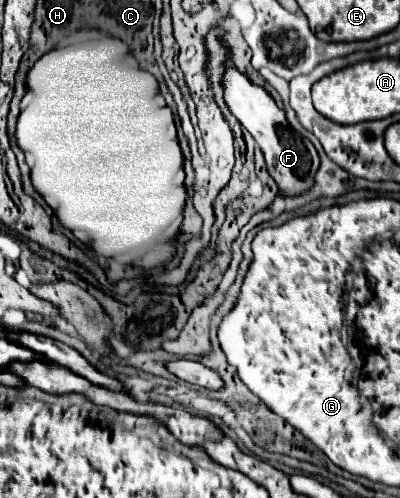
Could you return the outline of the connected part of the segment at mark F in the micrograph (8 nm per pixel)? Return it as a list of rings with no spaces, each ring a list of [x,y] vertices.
[[[219,38],[219,44],[225,50],[225,70],[221,76],[223,98],[225,98],[225,104],[229,106],[231,114],[241,122],[241,126],[255,138],[255,142],[263,150],[267,170],[273,176],[273,180],[277,182],[279,190],[283,190],[289,196],[309,190],[313,184],[313,172],[317,172],[317,166],[319,166],[319,156],[317,156],[313,144],[307,138],[303,138],[301,134],[293,134],[293,128],[289,126],[289,122],[285,118],[285,110],[275,104],[273,96],[263,86],[251,82],[243,72],[239,72],[239,68],[233,64],[231,50],[225,42],[225,38]]]

